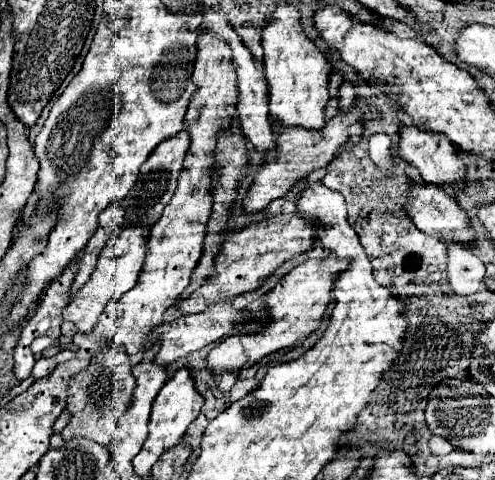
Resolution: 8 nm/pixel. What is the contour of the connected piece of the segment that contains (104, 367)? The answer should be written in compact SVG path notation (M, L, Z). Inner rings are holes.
M107 343L99 355L95 355L87 369L79 371L79 375L71 377L65 411L71 413L71 419L61 431L63 441L73 437L87 437L109 449L111 439L115 439L115 427L121 415L127 411L135 391L135 379L131 377L131 361L123 347L115 347L115 343Z

